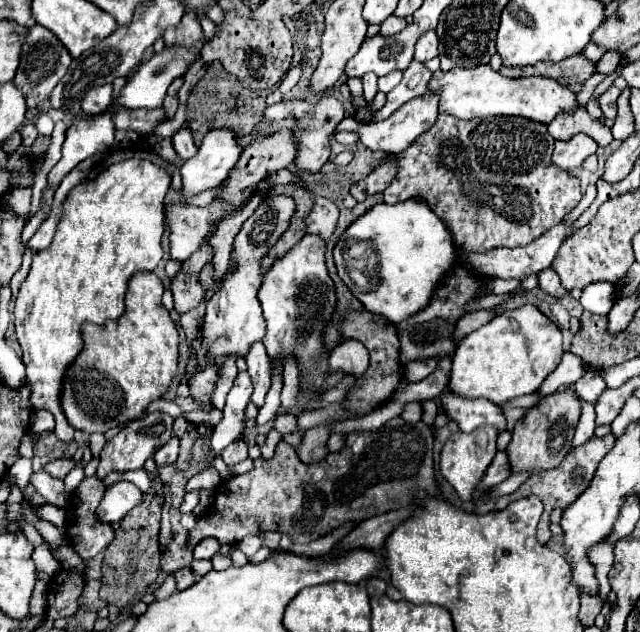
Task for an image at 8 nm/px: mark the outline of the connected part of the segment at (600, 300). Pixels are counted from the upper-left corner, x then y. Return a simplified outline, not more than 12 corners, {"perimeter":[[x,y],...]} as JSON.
{"perimeter":[[592,282],[582,288],[580,304],[594,314],[608,314],[612,286]]}

